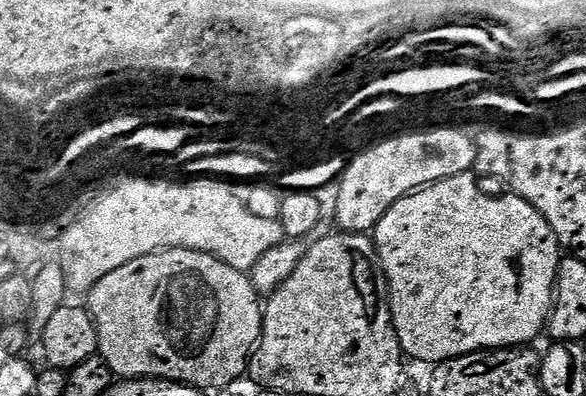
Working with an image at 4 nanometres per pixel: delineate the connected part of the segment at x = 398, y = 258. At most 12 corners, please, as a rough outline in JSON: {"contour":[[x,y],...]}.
{"contour":[[455,175],[376,251],[400,349],[528,345],[562,258],[525,199]]}

